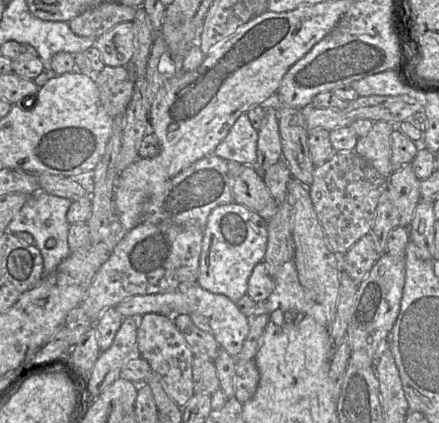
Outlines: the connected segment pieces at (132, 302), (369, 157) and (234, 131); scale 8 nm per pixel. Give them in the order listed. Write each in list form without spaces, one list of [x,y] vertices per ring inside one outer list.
[[[193,283],[189,287],[179,287],[173,292],[135,295],[121,301],[115,308],[124,318],[138,319],[147,313],[159,313],[169,317],[175,317],[178,314],[200,314],[208,320],[220,348],[226,350],[233,357],[242,350],[243,342],[249,333],[247,316],[239,311],[235,302],[223,294],[209,292],[198,283]]]
[[[386,121],[374,122],[370,132],[359,137],[355,152],[388,179],[391,171],[391,134],[397,125]]]
[[[244,113],[214,149],[213,155],[254,168],[257,160],[257,141],[258,131],[252,127],[247,114]]]

